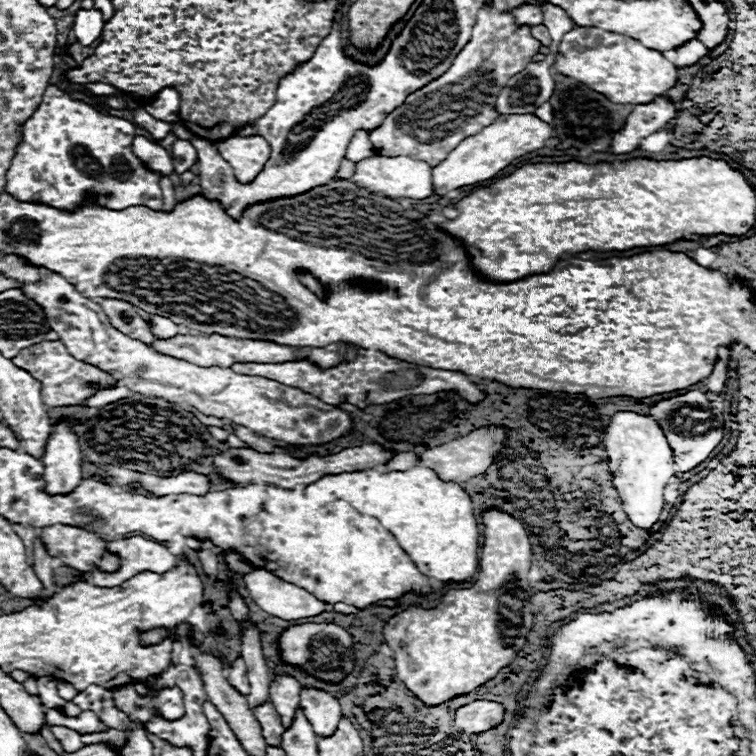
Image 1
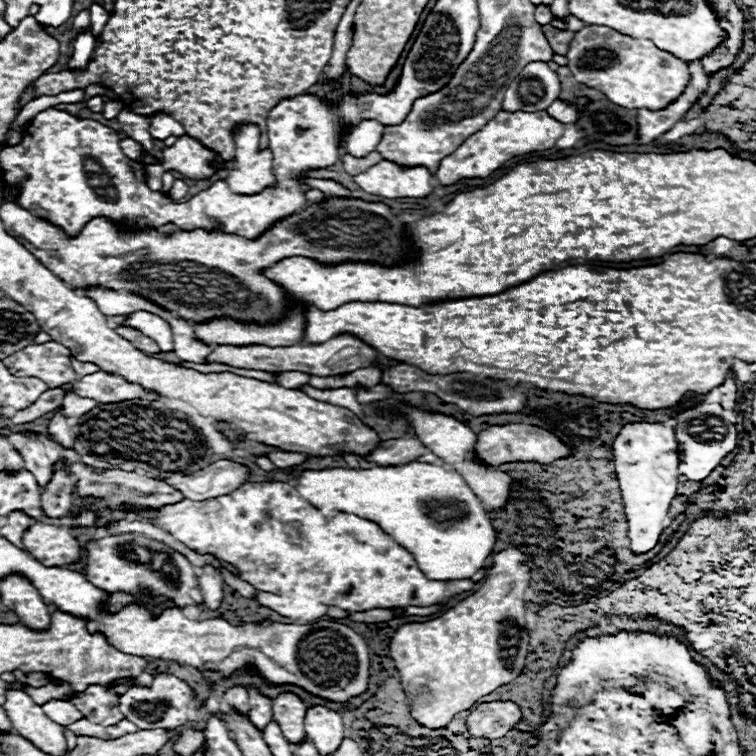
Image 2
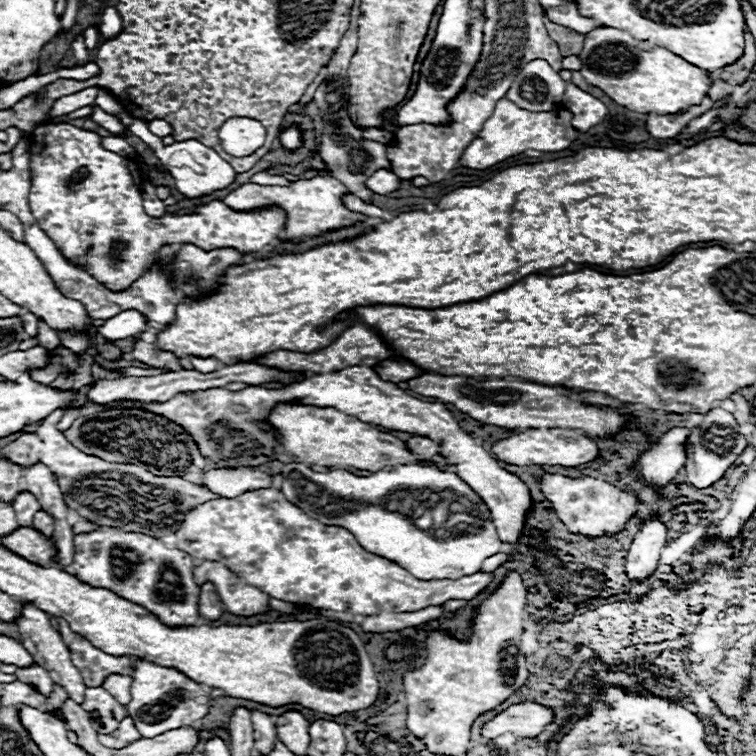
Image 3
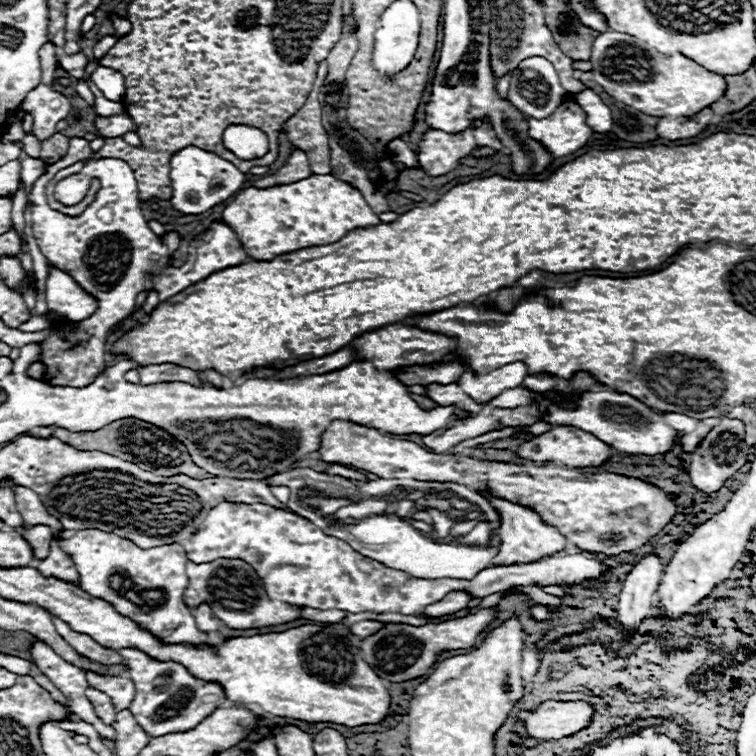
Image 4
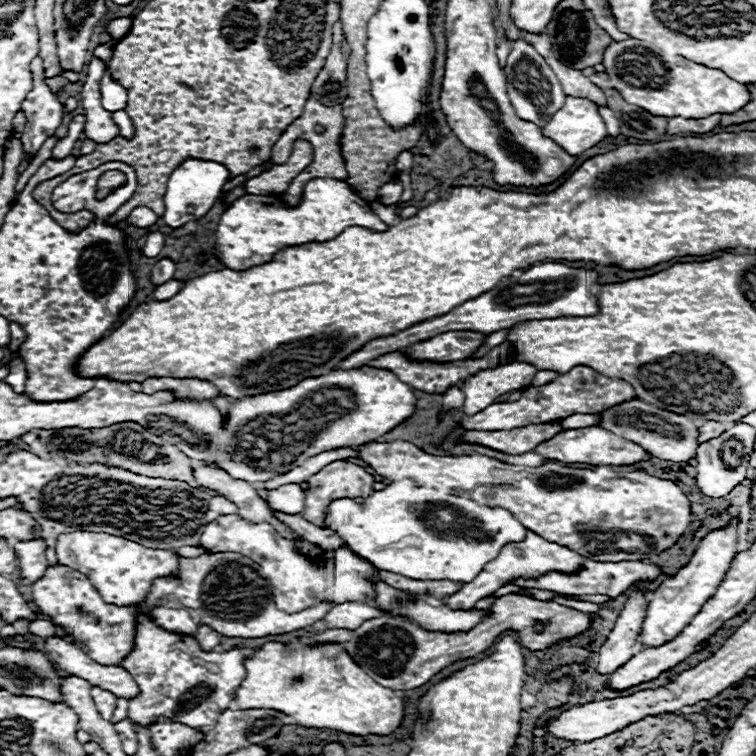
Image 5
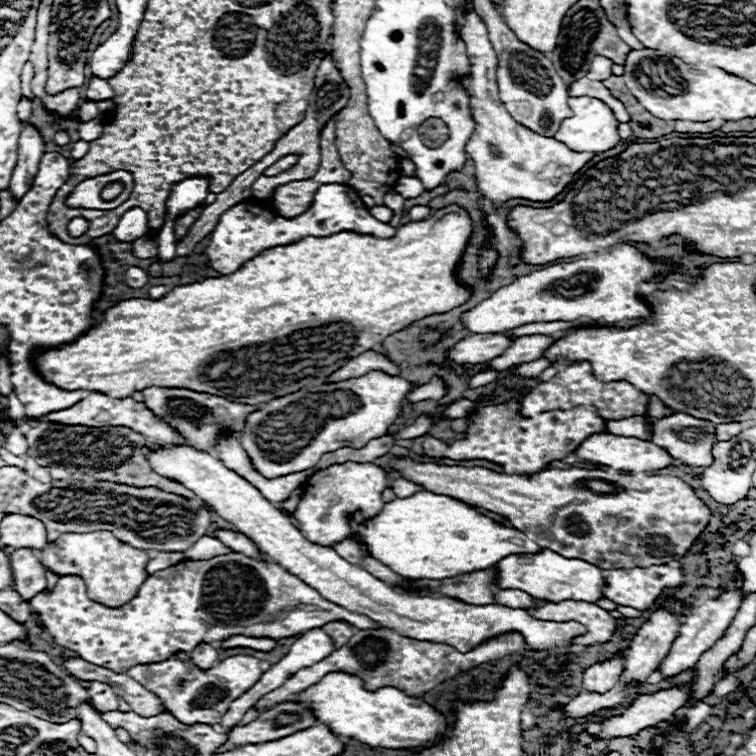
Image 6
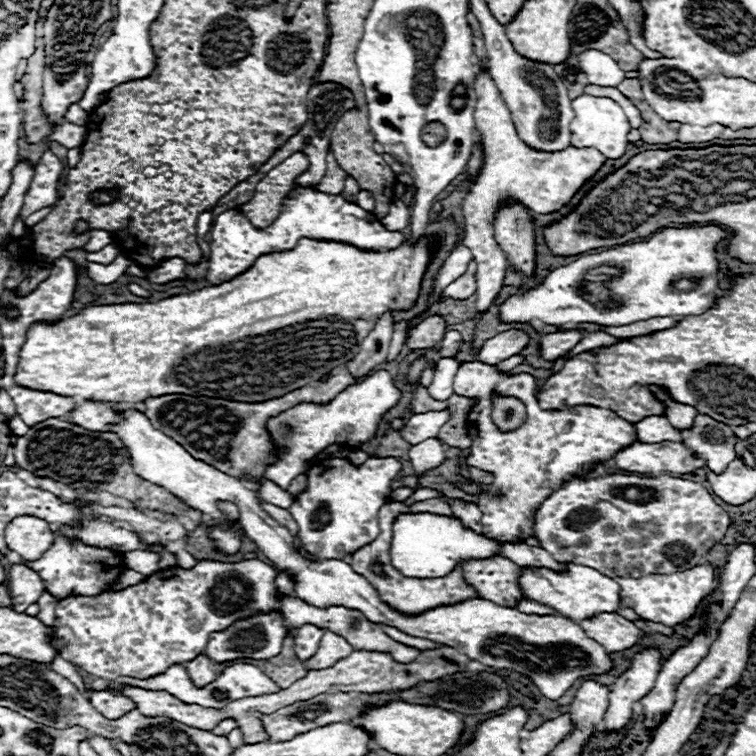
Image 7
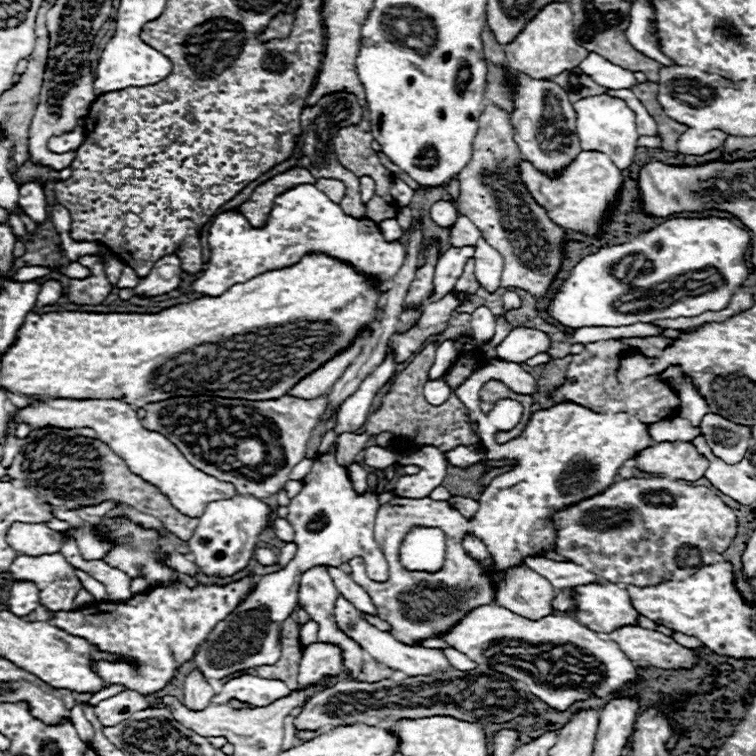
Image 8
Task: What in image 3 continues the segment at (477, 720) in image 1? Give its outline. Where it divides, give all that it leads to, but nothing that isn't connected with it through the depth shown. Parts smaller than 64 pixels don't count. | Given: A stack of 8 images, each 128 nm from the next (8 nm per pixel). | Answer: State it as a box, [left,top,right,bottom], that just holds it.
[482,702,554,738]

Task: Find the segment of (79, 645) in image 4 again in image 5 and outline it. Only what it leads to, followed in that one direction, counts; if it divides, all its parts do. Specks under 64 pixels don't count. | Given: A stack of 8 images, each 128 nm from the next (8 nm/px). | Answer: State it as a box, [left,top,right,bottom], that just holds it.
[28,620,58,636]

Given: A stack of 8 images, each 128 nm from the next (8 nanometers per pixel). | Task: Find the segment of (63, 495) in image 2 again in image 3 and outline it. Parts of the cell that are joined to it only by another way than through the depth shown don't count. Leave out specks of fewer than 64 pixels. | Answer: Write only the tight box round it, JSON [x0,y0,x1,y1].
[32,510,54,538]

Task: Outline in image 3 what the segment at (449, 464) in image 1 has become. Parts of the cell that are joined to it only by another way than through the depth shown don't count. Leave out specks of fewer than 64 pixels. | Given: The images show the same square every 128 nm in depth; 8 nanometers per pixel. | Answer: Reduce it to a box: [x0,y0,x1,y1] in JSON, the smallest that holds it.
[492,428,600,466]

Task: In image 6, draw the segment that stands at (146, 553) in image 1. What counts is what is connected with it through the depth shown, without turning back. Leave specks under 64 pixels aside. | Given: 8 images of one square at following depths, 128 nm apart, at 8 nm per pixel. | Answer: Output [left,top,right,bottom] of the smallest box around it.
[40,532,262,724]

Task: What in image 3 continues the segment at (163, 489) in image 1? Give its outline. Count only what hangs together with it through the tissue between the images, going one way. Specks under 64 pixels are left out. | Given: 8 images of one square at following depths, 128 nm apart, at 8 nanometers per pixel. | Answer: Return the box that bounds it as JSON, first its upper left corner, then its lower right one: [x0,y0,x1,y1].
[200,468,272,498]

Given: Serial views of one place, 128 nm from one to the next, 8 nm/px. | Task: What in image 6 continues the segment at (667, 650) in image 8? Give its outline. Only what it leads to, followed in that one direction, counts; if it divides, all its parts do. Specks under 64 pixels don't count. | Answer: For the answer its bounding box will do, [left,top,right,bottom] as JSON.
[528,602,616,648]

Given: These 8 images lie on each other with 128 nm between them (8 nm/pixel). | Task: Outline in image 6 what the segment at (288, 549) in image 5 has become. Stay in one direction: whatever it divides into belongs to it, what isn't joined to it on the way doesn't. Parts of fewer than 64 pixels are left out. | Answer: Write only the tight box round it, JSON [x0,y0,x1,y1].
[216,530,262,558]

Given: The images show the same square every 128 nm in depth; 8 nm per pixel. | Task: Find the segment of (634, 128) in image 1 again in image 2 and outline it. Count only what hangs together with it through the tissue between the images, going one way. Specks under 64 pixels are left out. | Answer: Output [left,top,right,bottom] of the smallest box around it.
[638,62,708,144]

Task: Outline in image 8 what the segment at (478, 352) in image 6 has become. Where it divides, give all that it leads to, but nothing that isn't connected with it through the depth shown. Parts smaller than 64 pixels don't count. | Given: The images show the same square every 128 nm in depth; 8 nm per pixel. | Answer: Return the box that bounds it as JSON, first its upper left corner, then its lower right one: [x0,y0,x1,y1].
[496,328,550,362]

